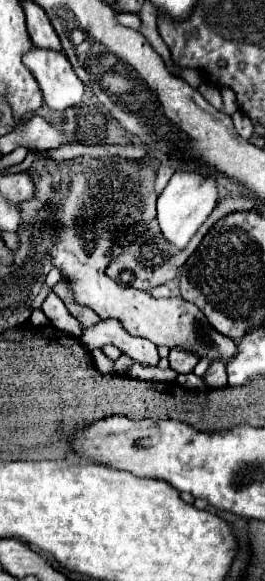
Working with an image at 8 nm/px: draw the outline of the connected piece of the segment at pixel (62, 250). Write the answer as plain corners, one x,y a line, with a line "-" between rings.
29,149
35,153
35,161
29,169
29,175
33,179
35,193
31,199
19,203
21,211
21,227
25,225
37,225
37,223
47,223
47,203
51,201
53,205
61,205
59,211
55,211
49,217
49,223
57,229
57,239
55,245
49,249
51,263
61,271
61,277
67,281
69,289
73,291
73,299
81,307
93,309
101,319
117,319
123,329
129,335
135,337
145,337
153,341
155,345
167,345
167,347
187,347
193,353
199,353
201,357
211,357
213,359
231,359
235,355
237,345
217,333
213,327
209,327
205,315
189,301
181,297
169,297
169,299
155,299
147,291
131,289
131,287
121,287
113,279
109,279
105,269
111,258
107,257
107,252
121,239
121,233
127,233
141,223
149,223
155,219
155,201
157,201
157,191
155,191
155,177
157,171
153,167
143,167
135,159
123,159
123,157
113,157
113,159
71,159
71,161
53,161
43,157
45,149

